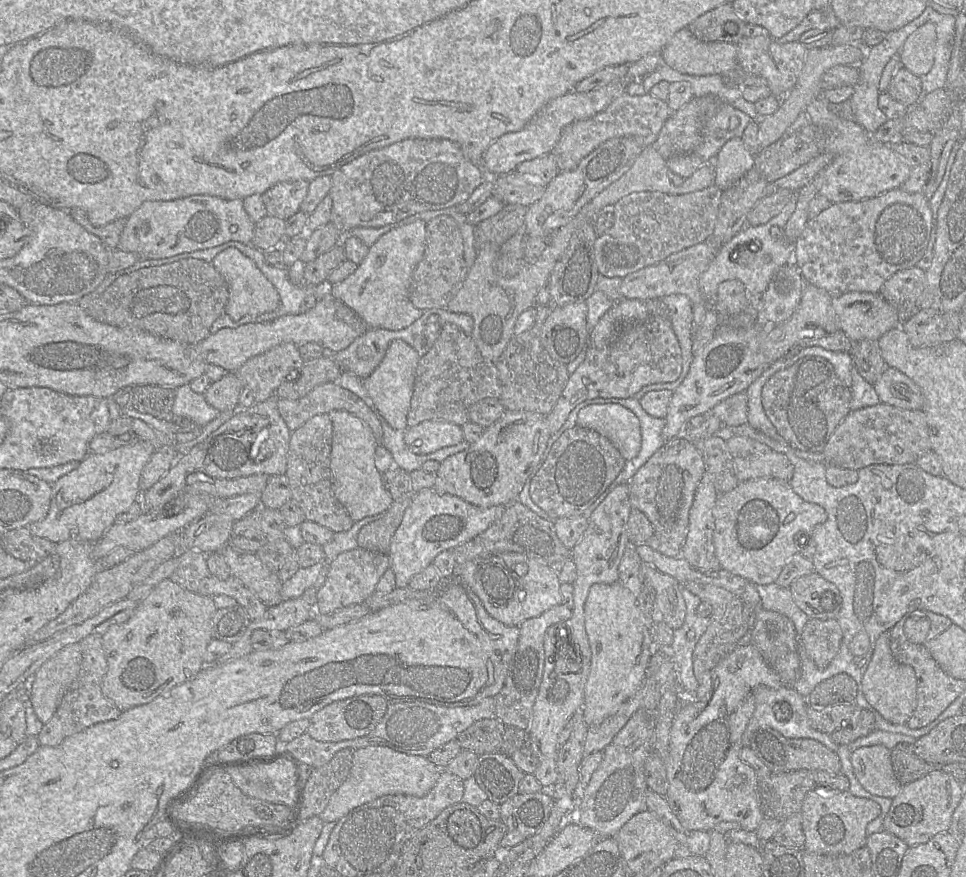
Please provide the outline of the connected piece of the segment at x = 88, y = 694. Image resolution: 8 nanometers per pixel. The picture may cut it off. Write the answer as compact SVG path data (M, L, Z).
M89 635L80 642L83 660L77 678L63 696L60 705L37 735L40 746L57 746L65 738L79 733L88 727L120 716L122 711L102 692L102 681L107 671L107 660L102 636Z

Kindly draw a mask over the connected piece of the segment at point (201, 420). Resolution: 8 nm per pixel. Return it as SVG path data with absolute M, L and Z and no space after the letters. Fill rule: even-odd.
M190 384L176 389L172 412L176 417L187 417L204 427L220 415L220 411L209 405L203 394L192 391Z

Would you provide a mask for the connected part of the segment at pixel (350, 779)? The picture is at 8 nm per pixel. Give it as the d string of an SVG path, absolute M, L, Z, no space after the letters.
M387 746L359 748L354 752L349 775L319 817L324 823L337 822L354 808L386 795L423 797L434 787L439 774L440 769L428 757L405 754Z

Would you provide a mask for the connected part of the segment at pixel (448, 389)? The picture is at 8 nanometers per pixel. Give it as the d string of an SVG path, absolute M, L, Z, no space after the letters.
M446 323L431 349L420 358L407 414L408 427L426 420L444 420L462 426L470 422L469 408L485 398L499 398L501 385L496 363L485 358L471 335Z

